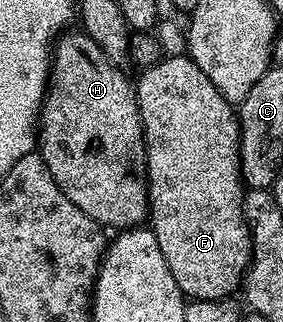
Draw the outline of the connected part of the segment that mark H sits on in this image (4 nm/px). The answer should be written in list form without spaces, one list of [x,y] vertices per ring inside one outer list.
[[[81,30],[69,31],[59,34],[52,47],[52,70],[46,97],[42,100],[40,130],[36,135],[37,150],[42,156],[44,165],[48,165],[48,173],[52,173],[56,185],[68,197],[68,201],[72,201],[72,205],[76,205],[88,217],[92,217],[95,223],[103,228],[114,227],[113,229],[129,229],[145,224],[150,214],[150,196],[146,182],[146,141],[142,138],[142,118],[138,112],[138,92],[135,84],[131,80],[129,83],[118,72],[121,70],[110,62],[110,58],[102,52],[100,45],[96,45],[96,41],[92,41]]]

